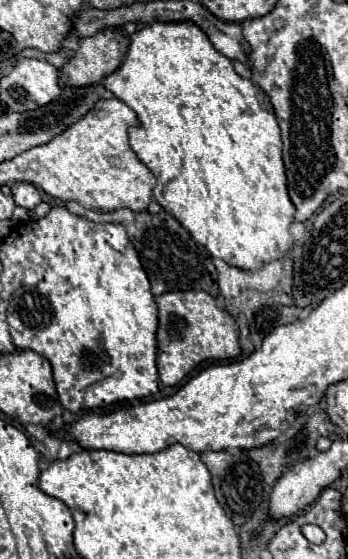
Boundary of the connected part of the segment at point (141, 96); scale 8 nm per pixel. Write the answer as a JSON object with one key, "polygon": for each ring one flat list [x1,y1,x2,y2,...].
{"polygon":[[148,23,136,33,130,35,130,47,124,57,124,63,116,71,120,77,106,77,102,81,104,89,112,91,114,97,124,101,128,107,134,109,138,117,138,125,128,127,128,137,130,137,130,147,138,155,138,159,150,167,150,171,156,175,156,187,154,187,154,199,170,213,174,215,190,235,202,243,214,257,224,259,228,265,234,265,238,269,246,271,256,271,262,269,266,263,282,259,286,251,292,245,292,237,288,233,294,217,294,205,288,197,288,187,286,187,286,173,284,173,284,163,282,163,282,141,280,141,280,129,274,117,274,109,268,101,268,95,256,87,250,79,240,77,234,71,234,65,230,59,224,55,218,55,214,51,212,43,206,39,206,33,196,25,196,23]]}

